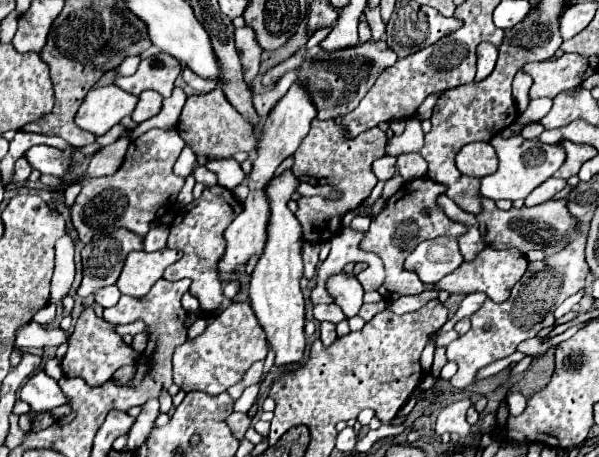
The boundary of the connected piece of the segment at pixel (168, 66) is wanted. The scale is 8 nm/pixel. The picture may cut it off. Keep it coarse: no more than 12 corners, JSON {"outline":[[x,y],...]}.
{"outline":[[159,52],[115,84],[131,94],[171,96],[181,64]]}

